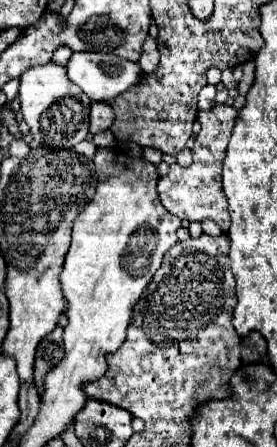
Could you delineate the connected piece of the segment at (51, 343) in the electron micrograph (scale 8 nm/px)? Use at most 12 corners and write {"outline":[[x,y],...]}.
{"outline":[[58,325],[42,339],[34,363],[34,383],[64,357],[64,329]]}

